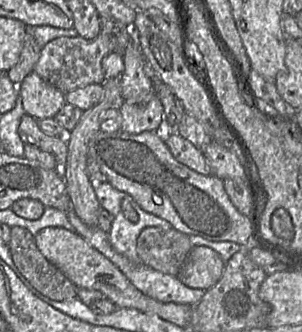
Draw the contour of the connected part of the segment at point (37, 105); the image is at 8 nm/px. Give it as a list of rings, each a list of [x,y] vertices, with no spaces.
[[[31,72],[18,85],[25,114],[36,120],[54,118],[66,103],[65,95],[56,87]]]

